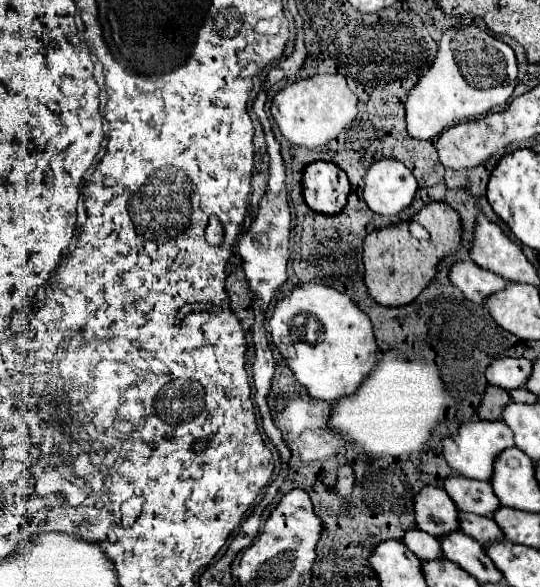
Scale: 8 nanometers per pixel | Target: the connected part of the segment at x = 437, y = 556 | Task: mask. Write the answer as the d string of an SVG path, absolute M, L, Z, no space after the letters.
M408 531L404 535L404 545L420 559L420 561L440 561L444 559L444 553L440 549L440 543L436 537L424 533L424 531Z

